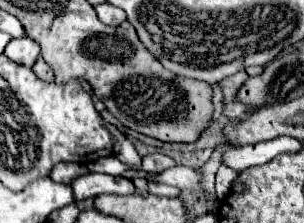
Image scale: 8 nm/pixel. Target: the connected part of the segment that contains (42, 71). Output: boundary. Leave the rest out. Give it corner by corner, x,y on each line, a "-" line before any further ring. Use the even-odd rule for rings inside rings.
38,58
36,60
36,64
32,66
32,70
36,72
36,76
38,78
42,78
42,80
48,80
48,82
52,82
54,80
54,72
52,72
52,68
42,60
42,58

